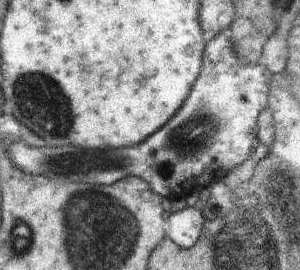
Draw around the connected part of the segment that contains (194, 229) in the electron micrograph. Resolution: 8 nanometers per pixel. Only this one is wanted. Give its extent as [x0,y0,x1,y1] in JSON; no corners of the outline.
[166,206,205,248]

